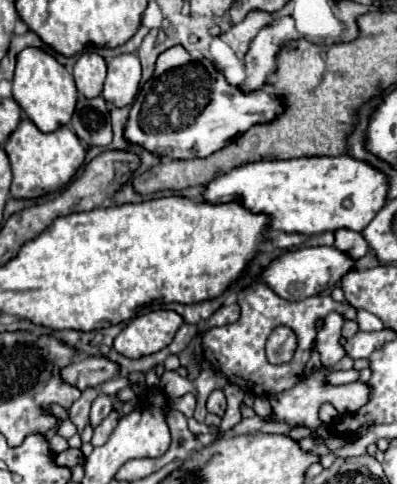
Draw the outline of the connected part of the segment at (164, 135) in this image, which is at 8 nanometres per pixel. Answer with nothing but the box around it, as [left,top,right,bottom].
[123,46,281,158]

